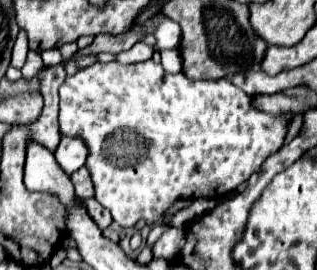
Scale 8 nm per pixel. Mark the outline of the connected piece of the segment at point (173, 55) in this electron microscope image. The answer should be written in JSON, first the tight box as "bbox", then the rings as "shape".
{"bbox":[161,50,181,74],"shape":[[[161,50],[161,66],[171,72],[177,74],[181,72],[181,58],[179,58],[179,50]]]}

